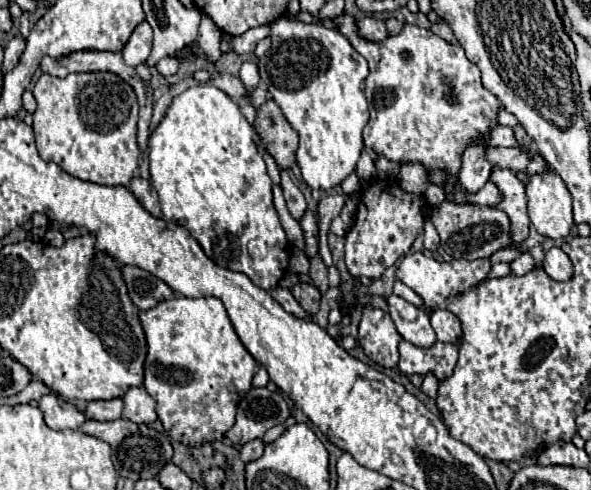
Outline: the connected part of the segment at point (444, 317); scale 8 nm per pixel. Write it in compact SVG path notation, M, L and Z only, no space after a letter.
M435 310L431 314L431 326L435 328L437 340L461 346L463 332L461 332L461 324L455 314L451 314L449 310Z

